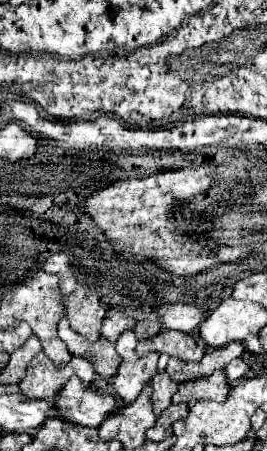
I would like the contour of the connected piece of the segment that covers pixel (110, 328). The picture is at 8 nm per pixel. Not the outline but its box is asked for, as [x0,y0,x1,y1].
[102,312,136,342]

